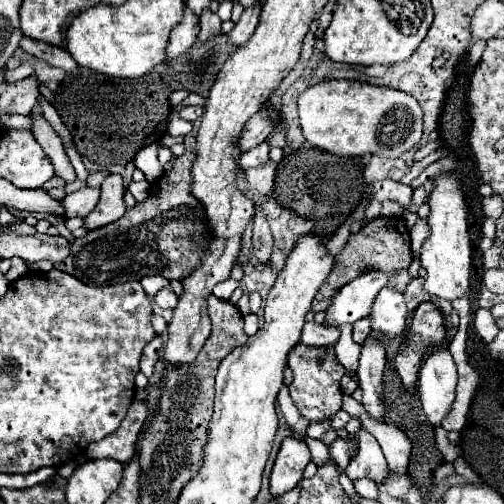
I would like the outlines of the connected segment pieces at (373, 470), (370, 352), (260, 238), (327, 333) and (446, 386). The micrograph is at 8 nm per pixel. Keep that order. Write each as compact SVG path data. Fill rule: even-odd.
M360 429L358 435L358 455L348 463L346 467L346 475L356 481L356 479L370 479L376 483L382 483L382 479L386 479L388 471L388 463L384 459L384 453L378 445L378 441L364 429Z
M370 335L362 345L360 367L358 367L358 383L364 393L362 405L374 419L382 419L382 371L384 371L386 355L382 341Z
M256 207L252 233L254 233L254 237L252 237L252 241L254 241L254 255L258 257L258 261L266 263L270 259L270 253L272 253L272 235L270 235L270 227L266 223L266 217L262 213L262 207Z
M312 321L312 323L306 323L300 341L312 347L330 347L330 345L336 345L338 339L340 339L340 331L336 327L330 327L330 325L326 327Z
M434 349L426 355L418 373L418 395L428 421L434 427L442 425L442 419L450 413L456 399L458 371L448 349Z

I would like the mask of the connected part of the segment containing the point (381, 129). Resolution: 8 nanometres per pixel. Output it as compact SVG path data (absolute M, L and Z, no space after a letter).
M348 79L308 87L298 99L298 119L306 141L334 155L398 157L418 145L422 137L422 107L412 95Z

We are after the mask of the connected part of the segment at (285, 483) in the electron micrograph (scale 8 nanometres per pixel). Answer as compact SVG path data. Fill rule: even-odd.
M286 437L270 475L270 493L278 497L294 489L300 483L308 463L310 463L310 449L306 441L298 437Z

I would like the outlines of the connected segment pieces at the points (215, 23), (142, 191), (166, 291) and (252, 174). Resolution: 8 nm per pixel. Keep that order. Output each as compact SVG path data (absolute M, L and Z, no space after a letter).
M204 9L202 15L200 15L200 35L198 35L198 39L202 43L212 41L212 37L220 35L220 25L222 25L220 17L216 13L212 13L210 9Z
M142 181L142 183L130 183L128 185L128 191L134 195L134 199L136 199L136 203L142 203L146 197L148 197L148 187L150 187L150 183L148 181Z
M164 287L164 289L160 289L160 291L154 295L154 301L156 301L162 309L174 309L176 303L178 303L178 297L176 297L176 293L174 293L170 287Z
M268 161L264 165L248 169L246 171L246 181L248 181L248 187L252 191L256 191L260 195L266 195L274 187L274 175L276 175L276 163Z

